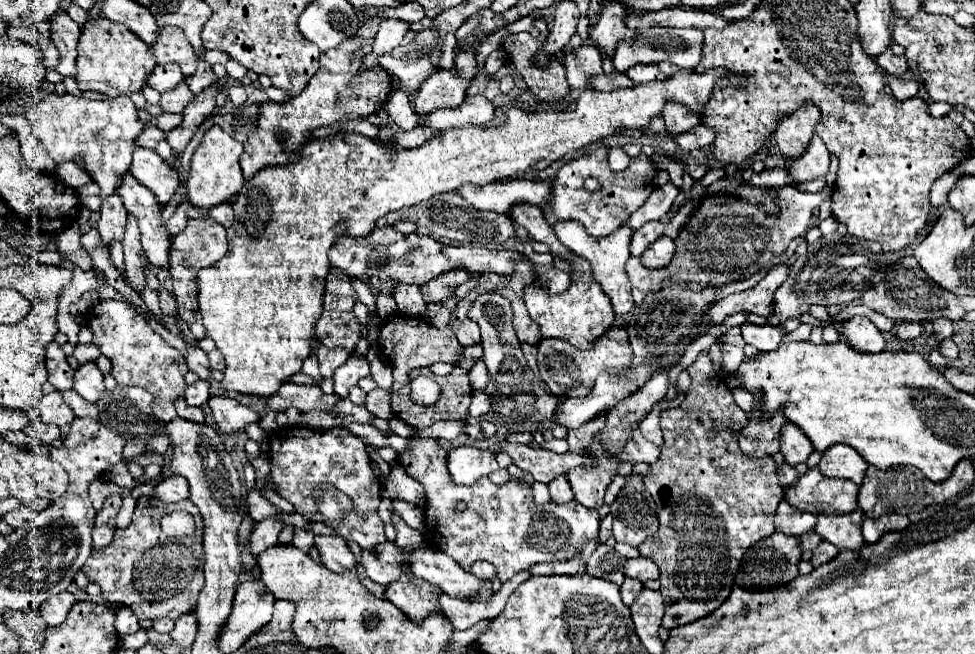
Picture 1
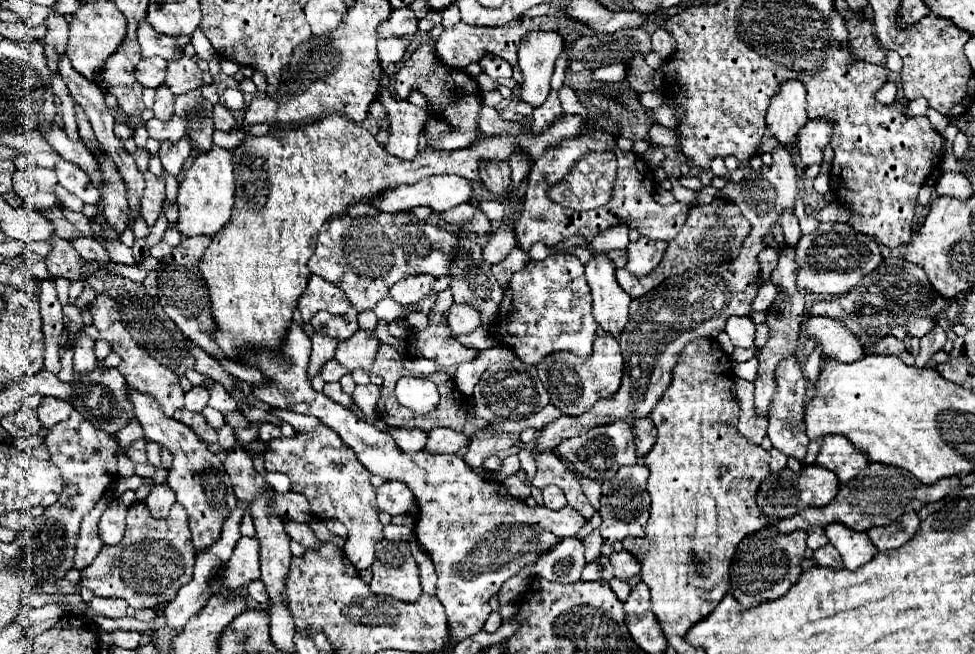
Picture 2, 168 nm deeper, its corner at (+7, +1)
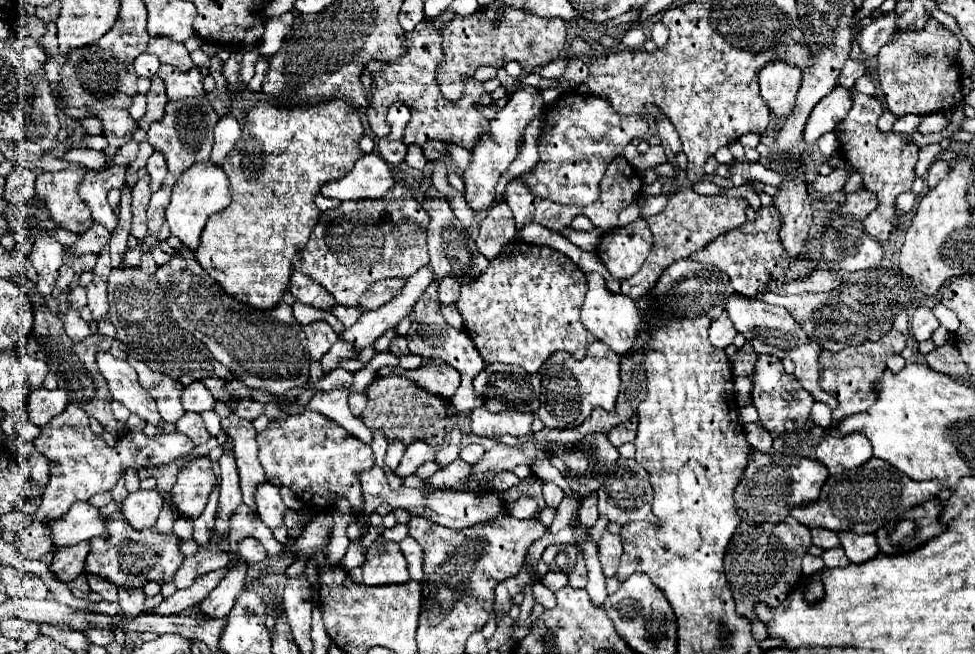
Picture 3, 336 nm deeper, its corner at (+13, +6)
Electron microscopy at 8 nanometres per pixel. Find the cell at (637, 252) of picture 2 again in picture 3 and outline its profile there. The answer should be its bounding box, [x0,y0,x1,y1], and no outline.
[597,219,653,279]

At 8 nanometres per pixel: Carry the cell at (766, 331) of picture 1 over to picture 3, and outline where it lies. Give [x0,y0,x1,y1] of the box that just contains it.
[709,311,737,349]

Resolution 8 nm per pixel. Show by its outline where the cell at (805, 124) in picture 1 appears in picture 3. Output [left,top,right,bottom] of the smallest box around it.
[759,61,801,119]

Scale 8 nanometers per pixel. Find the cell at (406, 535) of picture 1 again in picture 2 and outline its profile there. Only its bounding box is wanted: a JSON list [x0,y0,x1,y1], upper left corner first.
[371,540,421,602]

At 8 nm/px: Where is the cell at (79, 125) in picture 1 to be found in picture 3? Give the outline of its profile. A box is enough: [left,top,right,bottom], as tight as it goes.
[71,221,111,253]

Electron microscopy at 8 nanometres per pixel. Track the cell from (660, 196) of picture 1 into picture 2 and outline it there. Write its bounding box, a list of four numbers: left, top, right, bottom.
[589,226,629,254]

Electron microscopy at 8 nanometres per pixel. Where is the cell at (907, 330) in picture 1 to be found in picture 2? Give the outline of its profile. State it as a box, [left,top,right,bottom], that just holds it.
[907,318,937,338]

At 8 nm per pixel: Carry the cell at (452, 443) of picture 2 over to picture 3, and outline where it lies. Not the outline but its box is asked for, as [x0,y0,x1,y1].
[395,441,435,477]

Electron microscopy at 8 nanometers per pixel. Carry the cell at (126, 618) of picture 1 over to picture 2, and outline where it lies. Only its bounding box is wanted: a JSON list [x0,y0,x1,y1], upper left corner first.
[91,596,127,618]

